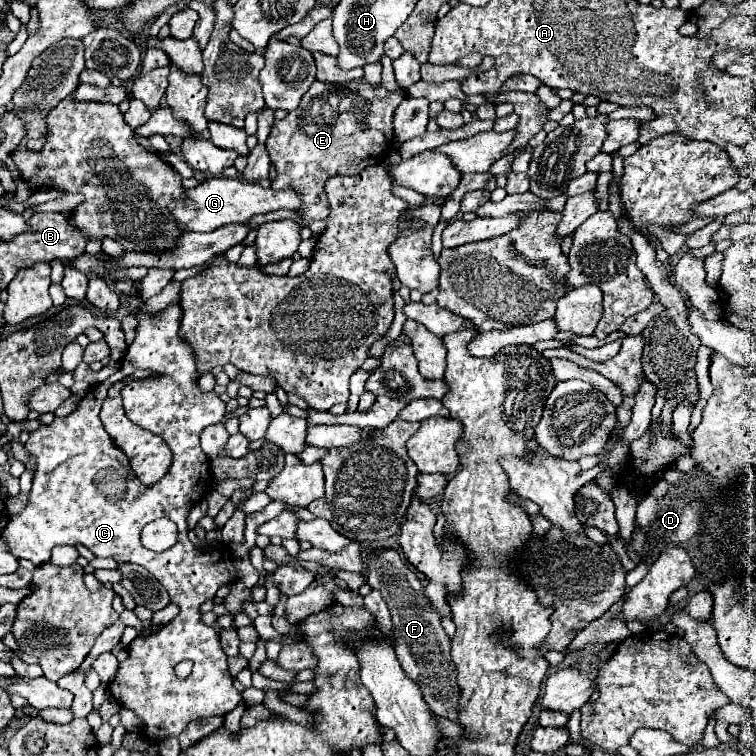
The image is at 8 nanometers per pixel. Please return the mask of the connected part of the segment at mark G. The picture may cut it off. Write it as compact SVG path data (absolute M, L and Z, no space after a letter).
M210 178L200 186L186 190L184 202L172 202L170 212L174 214L180 228L188 232L212 232L224 224L248 222L256 214L266 214L274 210L300 210L302 198L292 188L274 190L272 186L264 188L260 184L244 182L240 178Z

